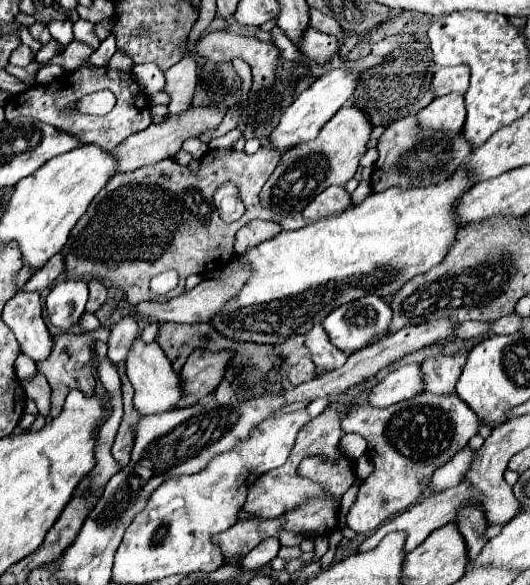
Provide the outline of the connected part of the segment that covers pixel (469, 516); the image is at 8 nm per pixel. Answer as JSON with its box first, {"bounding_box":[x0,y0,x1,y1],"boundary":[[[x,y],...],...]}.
{"bounding_box":[454,505,486,559],"boundary":[[[464,505],[458,509],[458,515],[454,519],[458,531],[462,533],[464,541],[466,541],[466,547],[468,547],[468,557],[474,559],[480,549],[484,547],[486,543],[486,537],[484,537],[484,531],[486,531],[486,517],[482,515],[482,509],[480,507],[474,507],[474,505]]]}

